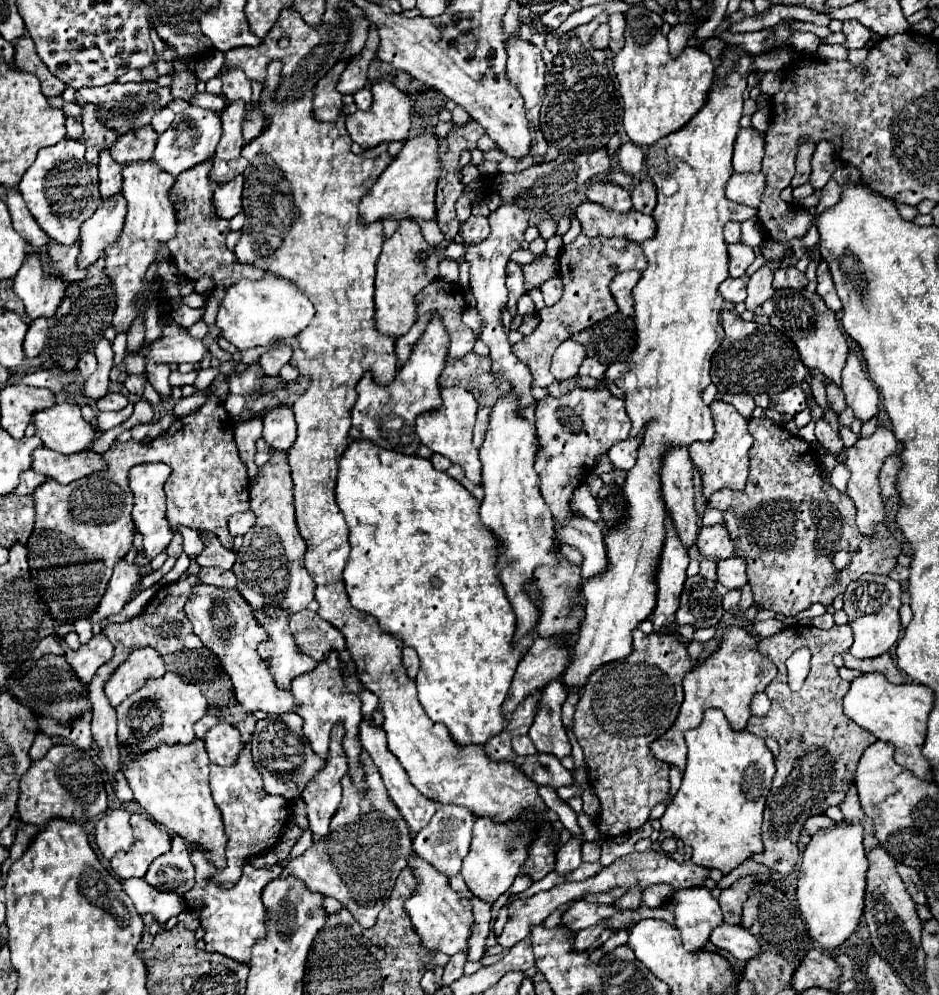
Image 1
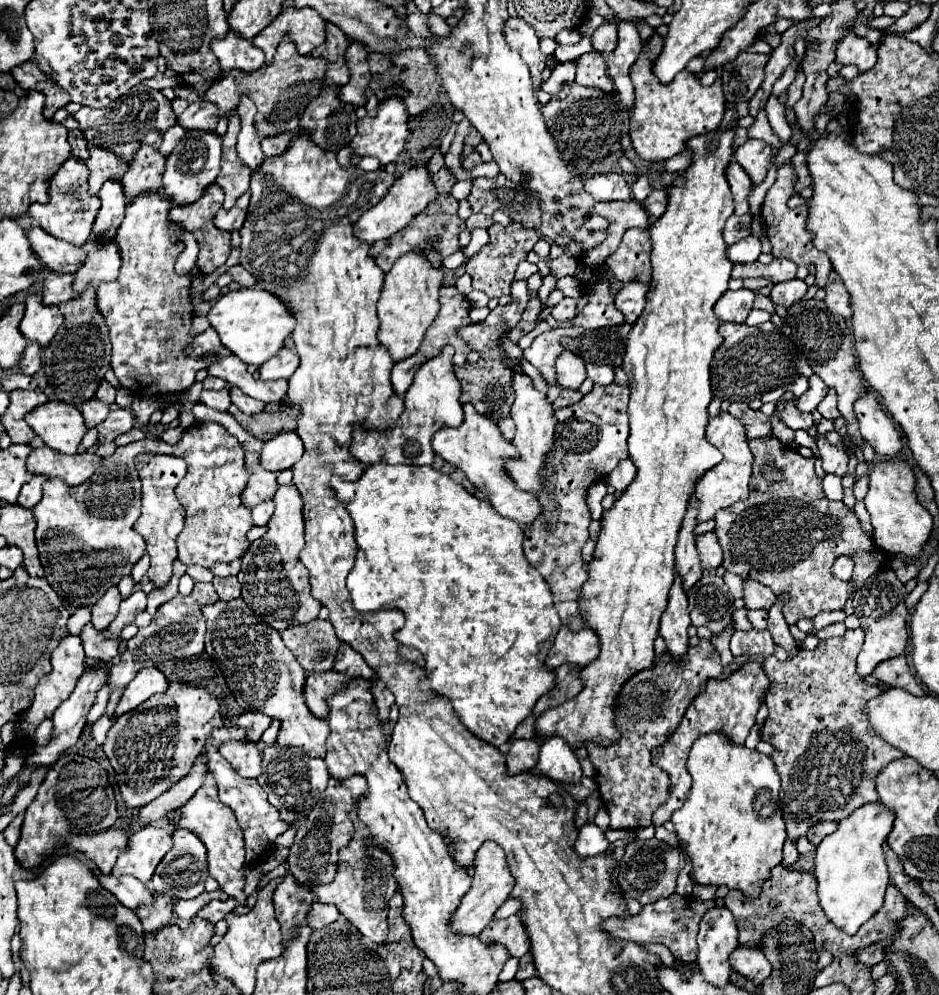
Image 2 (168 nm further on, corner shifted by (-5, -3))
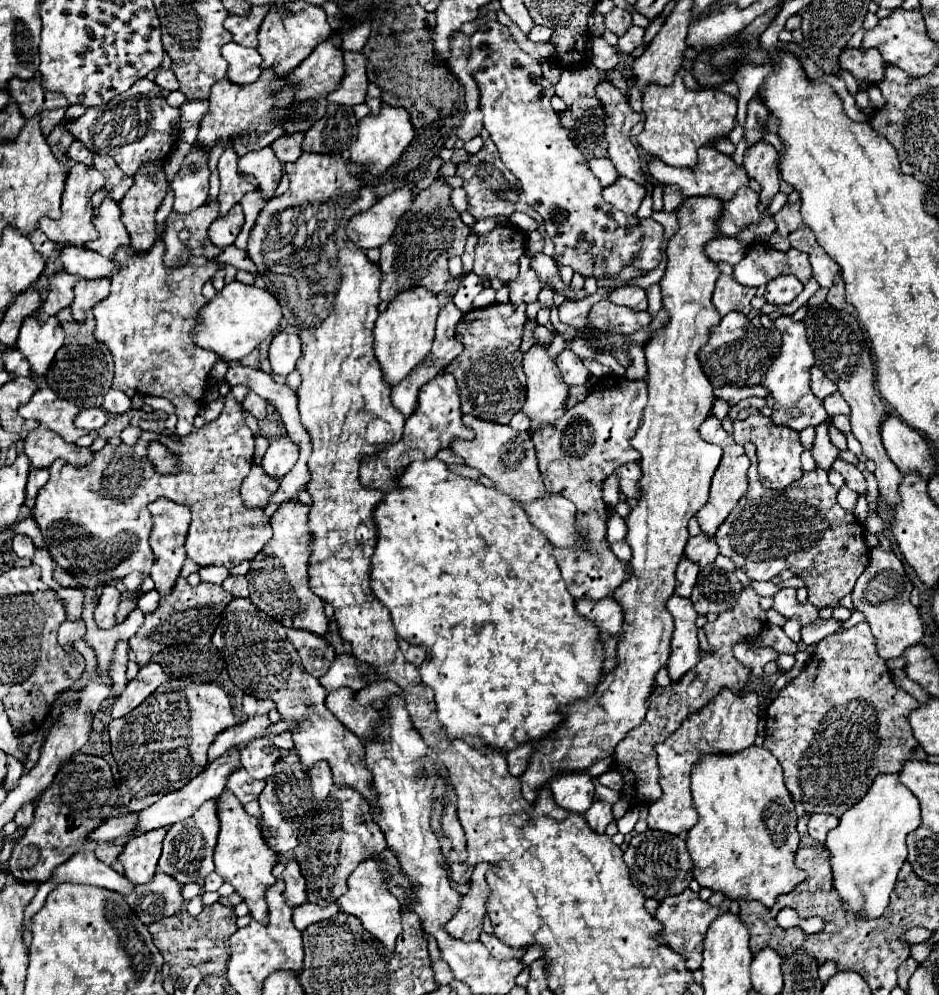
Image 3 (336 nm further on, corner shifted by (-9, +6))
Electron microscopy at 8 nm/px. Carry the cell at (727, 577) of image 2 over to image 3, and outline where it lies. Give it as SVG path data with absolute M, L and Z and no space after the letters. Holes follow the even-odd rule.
M751 582L749 584L759 596L773 596L775 592L779 592L781 584L773 584L773 582Z

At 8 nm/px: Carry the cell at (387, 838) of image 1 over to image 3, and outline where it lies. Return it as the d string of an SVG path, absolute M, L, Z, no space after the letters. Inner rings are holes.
M375 856L375 858L369 858L365 862L361 862L355 872L349 876L349 892L345 896L341 896L337 900L337 904L343 908L343 912L347 914L353 914L361 920L363 928L367 932L371 932L379 942L383 942L385 948L389 950L395 950L395 940L397 936L401 934L401 902L389 892L385 880L383 880L383 870L379 866L383 858L381 856Z

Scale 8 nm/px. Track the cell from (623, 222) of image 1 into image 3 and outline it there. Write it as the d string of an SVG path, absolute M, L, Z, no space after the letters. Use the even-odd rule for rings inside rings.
M617 178L615 184L603 188L603 198L627 216L633 216L645 198L645 188L629 178Z

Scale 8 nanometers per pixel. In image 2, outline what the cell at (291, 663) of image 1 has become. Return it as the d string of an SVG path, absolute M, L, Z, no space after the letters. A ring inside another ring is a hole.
M335 669L327 671L327 673L307 673L307 681L303 685L303 699L307 701L307 707L311 709L311 713L315 717L327 717L329 709L325 699L339 691L345 683L349 681L349 677L345 677L343 673L337 673Z

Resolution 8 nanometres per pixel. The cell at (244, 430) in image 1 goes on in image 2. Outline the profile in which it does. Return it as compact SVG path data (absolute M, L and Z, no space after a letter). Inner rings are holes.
M247 453L245 465L247 465L247 471L249 471L249 483L243 491L243 503L253 509L259 503L269 501L275 495L277 481L275 481L275 473L261 467L259 453Z

